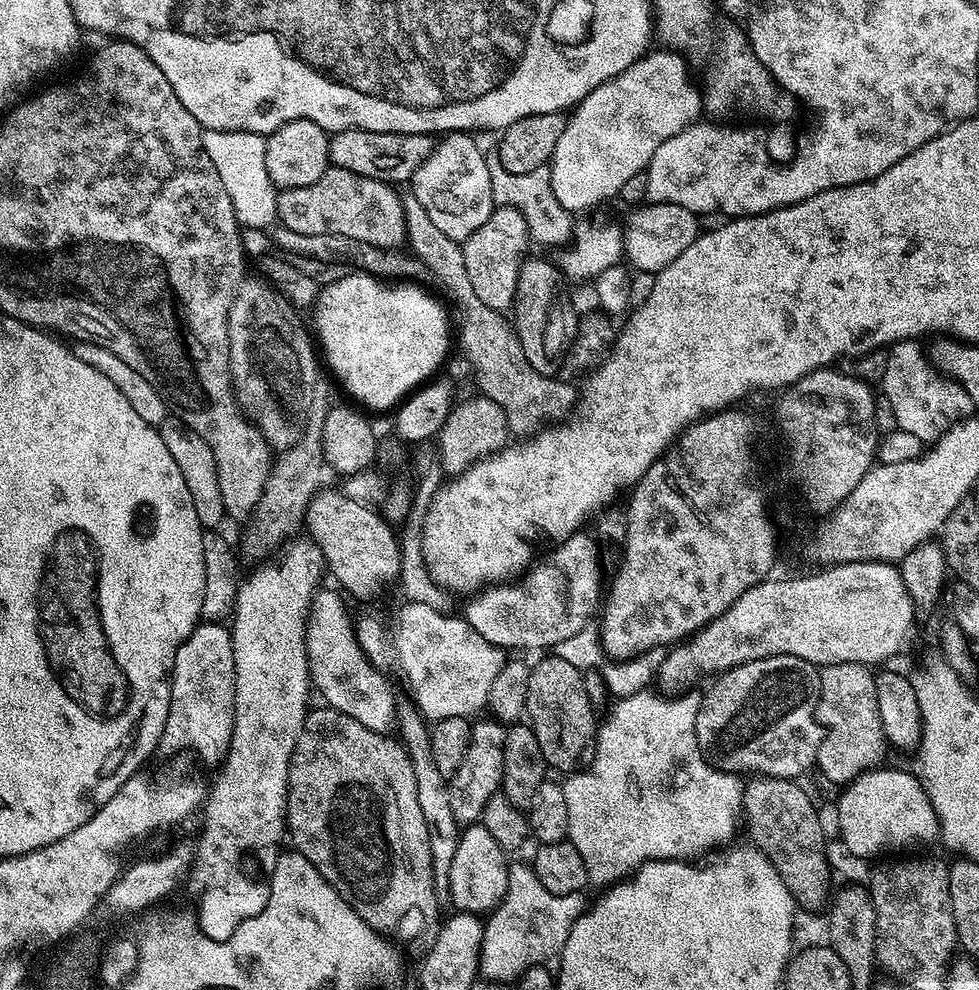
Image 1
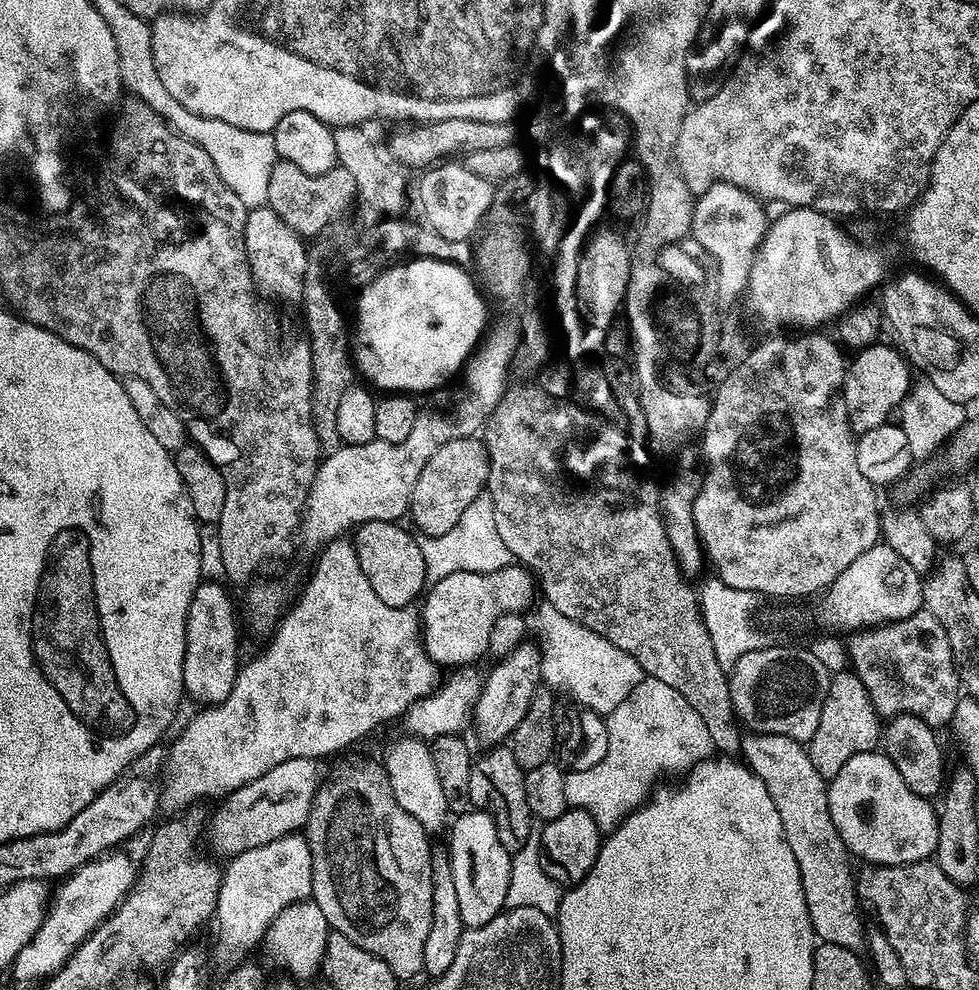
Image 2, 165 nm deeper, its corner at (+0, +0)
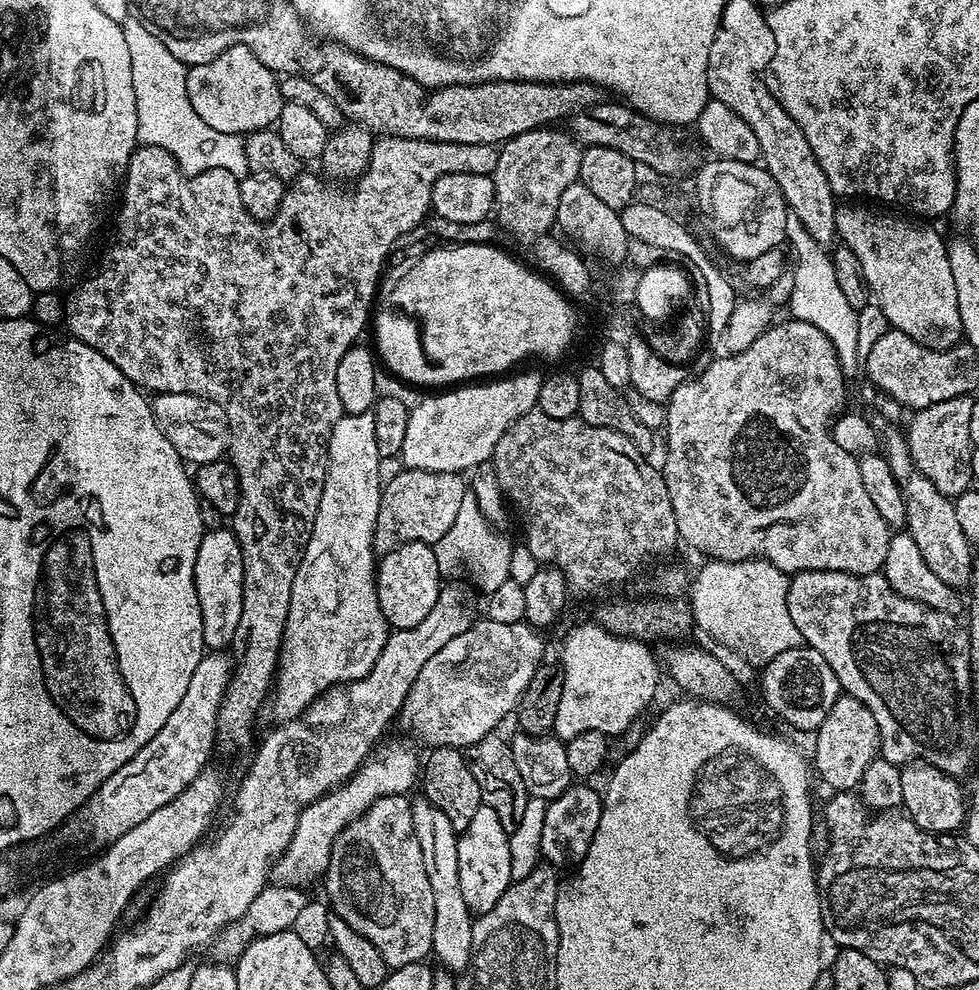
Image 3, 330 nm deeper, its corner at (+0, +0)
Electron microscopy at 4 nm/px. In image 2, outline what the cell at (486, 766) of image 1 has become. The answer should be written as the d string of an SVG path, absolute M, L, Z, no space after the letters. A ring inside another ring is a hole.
M525 642L518 645L508 656L497 659L492 673L487 673L474 713L476 736L486 744L485 746L503 745L511 737L518 722L522 722L526 710L530 710L530 702L534 694L542 686L540 654L541 649L537 645L535 648L531 642Z

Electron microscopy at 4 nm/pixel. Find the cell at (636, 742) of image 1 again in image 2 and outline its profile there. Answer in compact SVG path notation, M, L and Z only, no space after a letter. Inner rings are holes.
M645 676L634 690L612 712L607 713L604 728L608 733L604 736L604 757L593 768L584 768L581 772L569 771L566 775L566 798L574 808L586 810L594 822L602 830L611 830L636 811L649 799L650 793L657 787L656 776L663 772L687 773L707 759L714 745L706 722L699 716L698 710L678 694L678 690L666 686L666 682L658 682L658 678Z

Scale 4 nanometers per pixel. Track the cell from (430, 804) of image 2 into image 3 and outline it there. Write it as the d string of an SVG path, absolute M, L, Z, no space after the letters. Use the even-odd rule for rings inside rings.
M423 798L412 800L412 821L414 834L422 846L422 866L426 866L426 878L430 878L430 891L434 894L434 938L431 955L440 959L439 963L453 974L460 974L469 967L472 958L472 939L474 938L474 913L462 899L462 886L458 882L458 833L450 826L450 818L442 814L430 801Z

